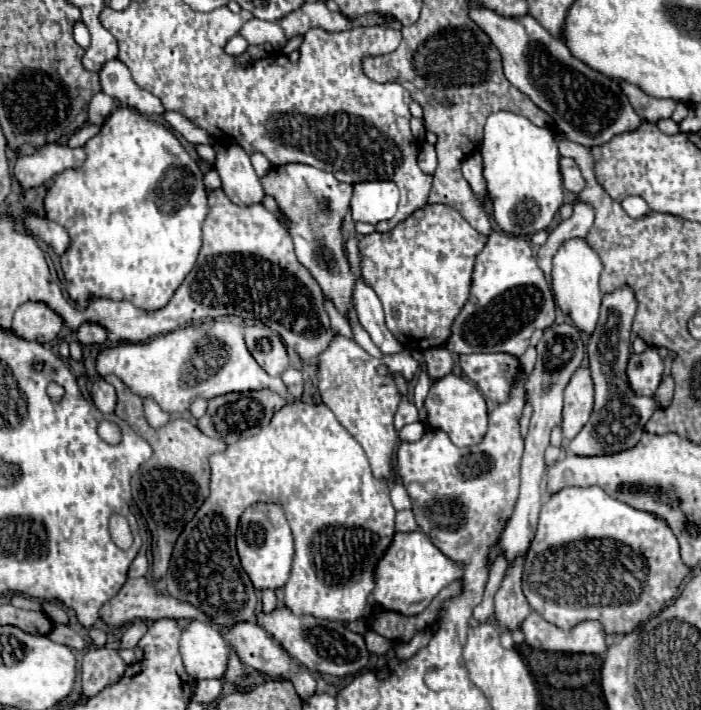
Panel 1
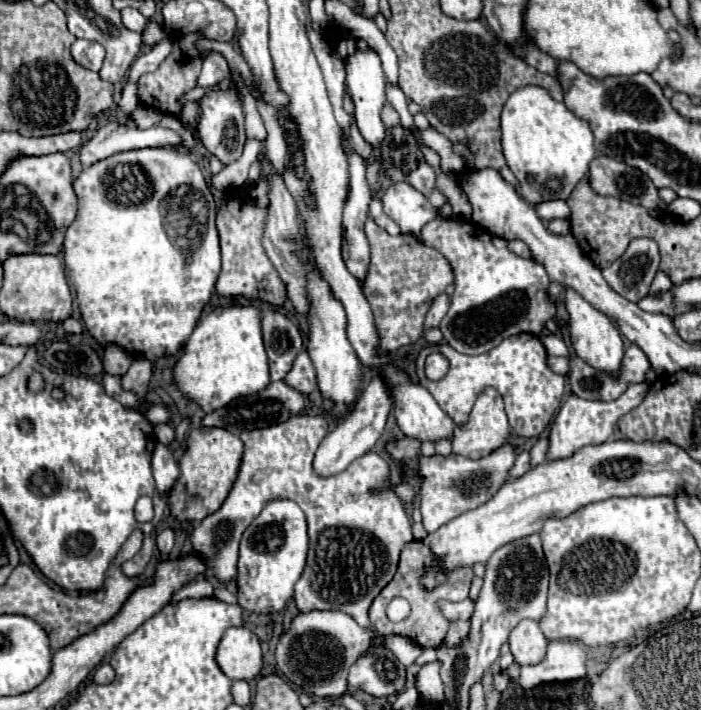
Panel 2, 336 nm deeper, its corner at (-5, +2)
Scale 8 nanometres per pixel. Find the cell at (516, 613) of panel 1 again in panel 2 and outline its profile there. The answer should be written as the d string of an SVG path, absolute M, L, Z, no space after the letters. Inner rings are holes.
M520 620L520 624L510 632L508 642L510 652L520 666L538 664L546 654L546 638L536 620Z

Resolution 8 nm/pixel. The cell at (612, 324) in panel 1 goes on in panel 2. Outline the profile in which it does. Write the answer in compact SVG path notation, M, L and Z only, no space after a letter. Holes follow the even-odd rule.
M636 238L614 264L602 270L602 276L614 292L630 302L638 302L648 294L658 272L658 262L656 242L650 238Z

